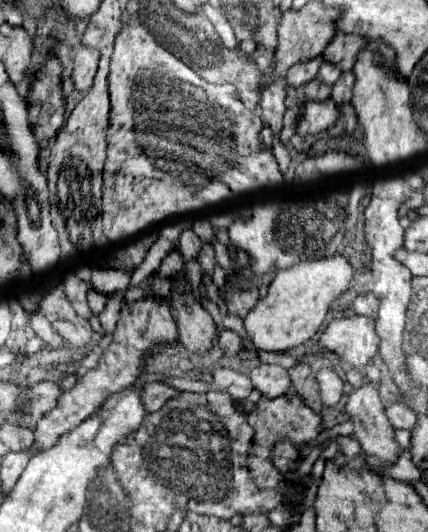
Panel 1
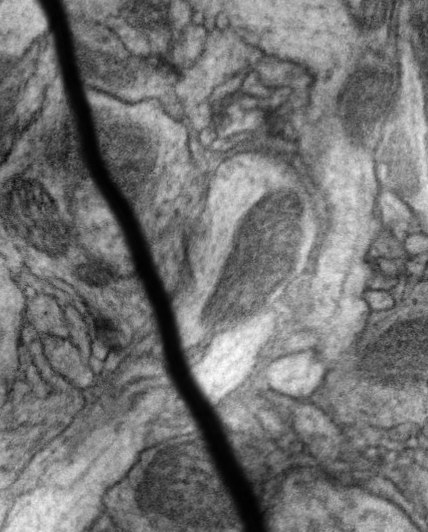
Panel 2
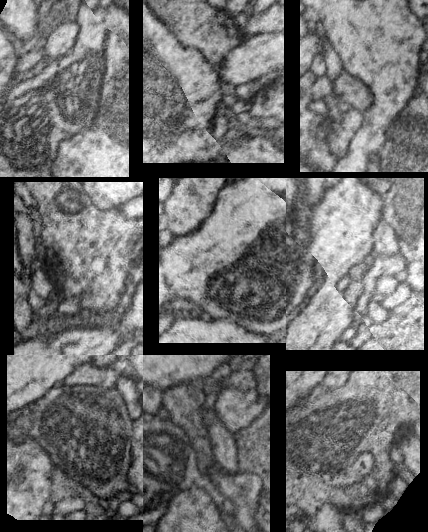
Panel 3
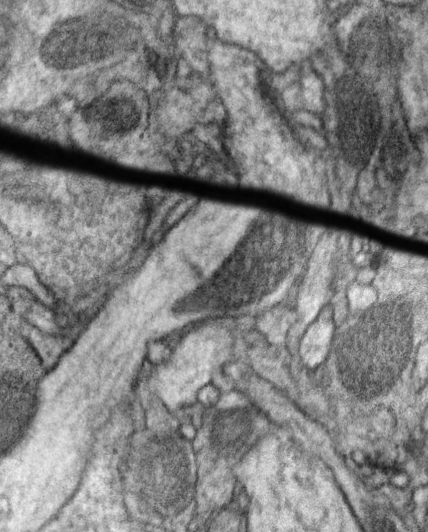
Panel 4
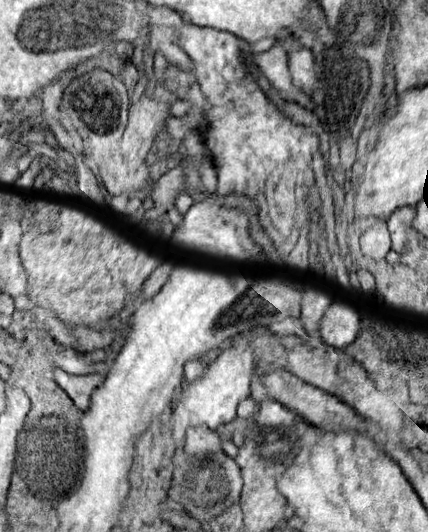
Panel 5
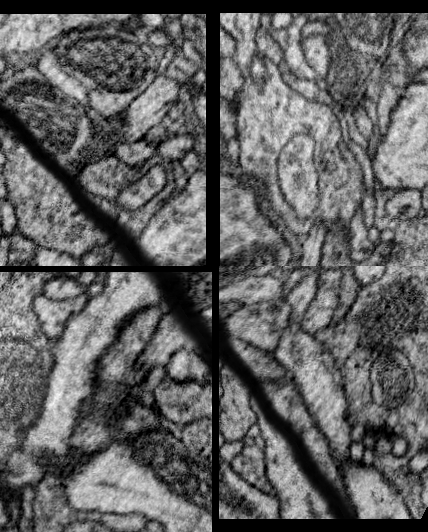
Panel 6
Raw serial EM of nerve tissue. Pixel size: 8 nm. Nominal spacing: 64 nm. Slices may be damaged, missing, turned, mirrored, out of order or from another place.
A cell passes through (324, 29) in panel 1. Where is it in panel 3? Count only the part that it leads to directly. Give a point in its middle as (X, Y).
(265, 53)

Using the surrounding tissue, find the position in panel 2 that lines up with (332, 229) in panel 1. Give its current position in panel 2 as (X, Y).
(274, 279)

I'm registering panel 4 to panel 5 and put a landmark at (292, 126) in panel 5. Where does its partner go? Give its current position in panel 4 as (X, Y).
(307, 148)

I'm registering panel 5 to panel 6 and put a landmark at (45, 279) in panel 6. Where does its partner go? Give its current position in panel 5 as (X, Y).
(61, 356)

